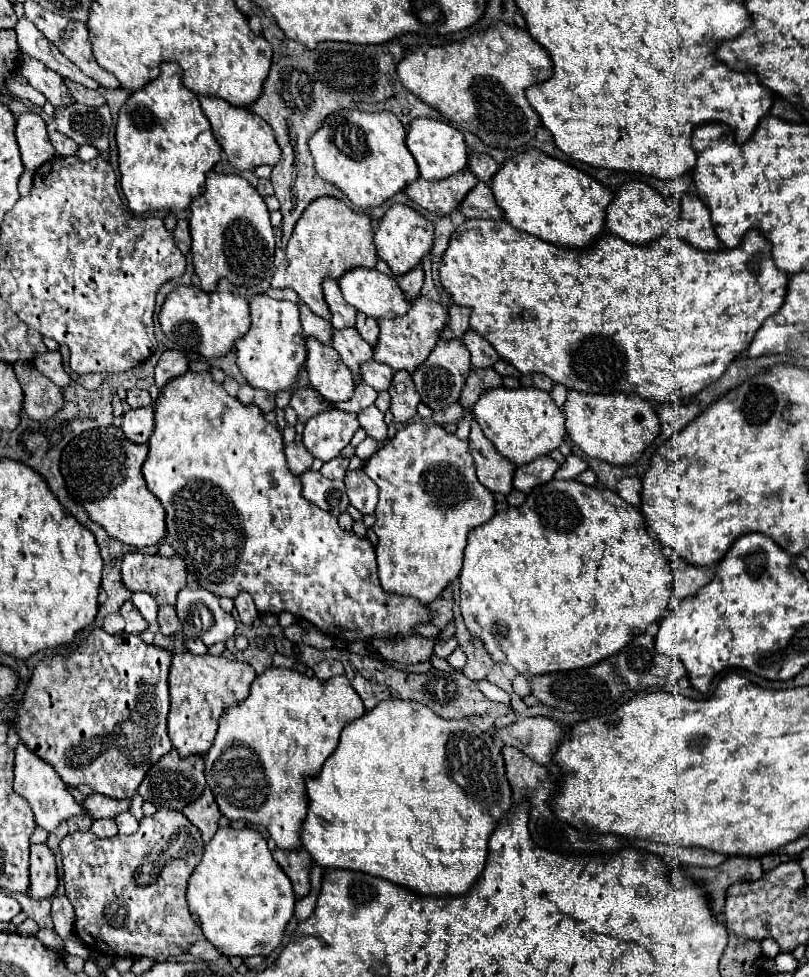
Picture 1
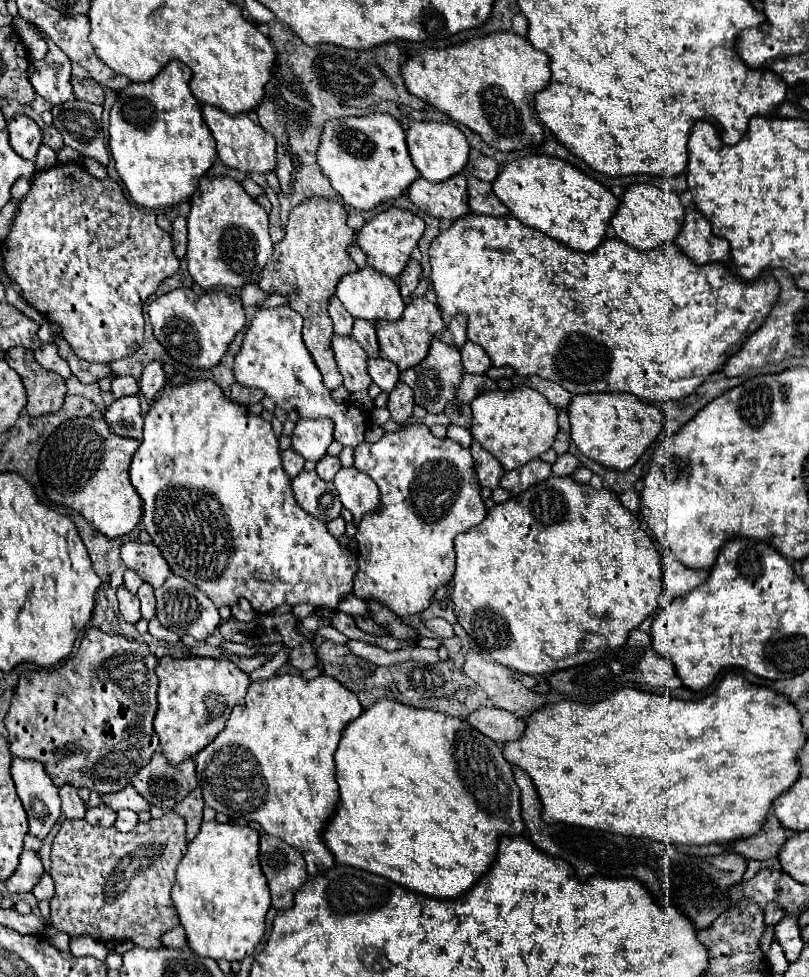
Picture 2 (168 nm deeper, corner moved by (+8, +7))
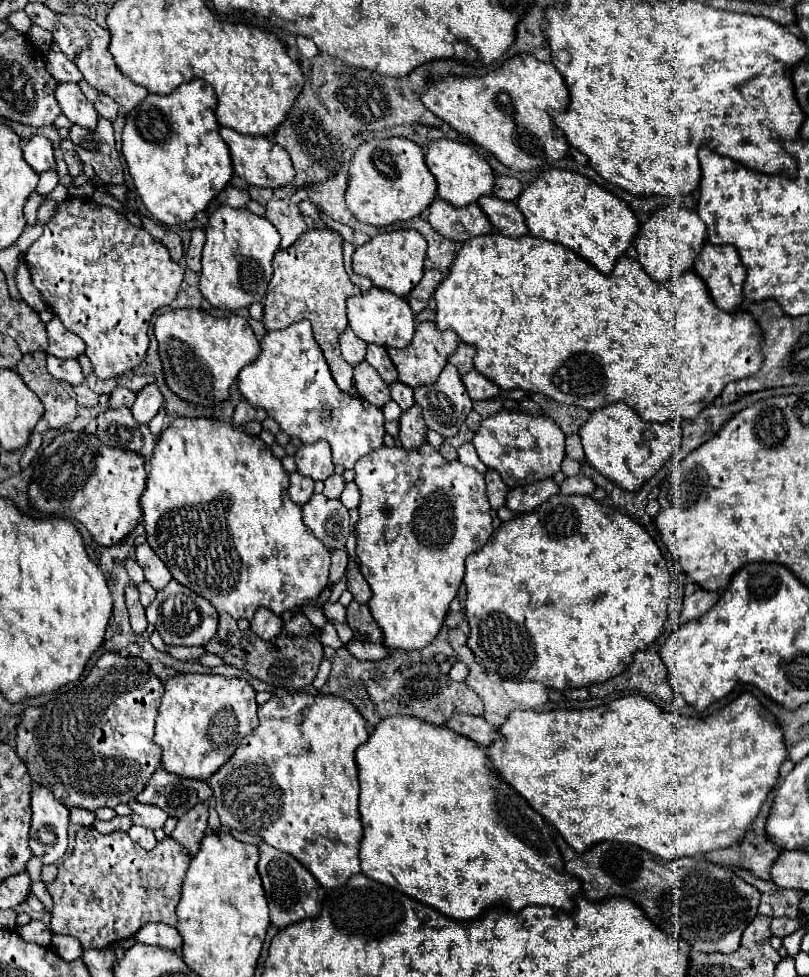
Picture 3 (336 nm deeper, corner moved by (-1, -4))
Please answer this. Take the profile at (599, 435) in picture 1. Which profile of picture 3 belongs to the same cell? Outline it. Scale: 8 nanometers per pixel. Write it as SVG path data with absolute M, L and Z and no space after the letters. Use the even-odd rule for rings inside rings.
M612 403L594 411L580 429L580 437L588 463L626 491L638 491L648 479L652 479L674 451L678 451L682 441L680 431L672 423L644 423L636 411L624 403Z

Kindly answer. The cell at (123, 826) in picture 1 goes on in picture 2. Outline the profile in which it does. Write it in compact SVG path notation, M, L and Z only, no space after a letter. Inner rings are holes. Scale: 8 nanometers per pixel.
M119 810L117 812L117 820L115 820L115 828L119 832L131 832L137 824L137 814L131 810Z

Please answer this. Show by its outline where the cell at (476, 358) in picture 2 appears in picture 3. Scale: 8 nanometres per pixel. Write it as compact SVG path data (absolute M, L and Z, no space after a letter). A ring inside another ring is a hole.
M472 369L468 375L464 375L462 381L464 381L464 387L466 387L466 391L468 391L468 395L470 395L472 401L494 399L494 397L500 393L498 385L494 385L488 377L480 375L480 373L474 371L474 369Z

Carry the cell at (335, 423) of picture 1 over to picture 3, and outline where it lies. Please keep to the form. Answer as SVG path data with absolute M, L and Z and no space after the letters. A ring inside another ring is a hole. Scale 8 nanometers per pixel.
M318 441L312 445L302 445L294 455L300 475L306 475L314 481L326 481L334 473L332 453L328 443Z

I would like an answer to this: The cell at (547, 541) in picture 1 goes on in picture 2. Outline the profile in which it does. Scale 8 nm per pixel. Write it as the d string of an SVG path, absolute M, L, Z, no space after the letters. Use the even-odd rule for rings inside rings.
M551 476L527 488L525 492L511 496L507 502L493 506L479 526L455 538L455 554L457 554L457 568L453 574L455 586L451 596L453 596L453 612L457 616L457 622L477 642L477 646L483 652L487 652L495 662L529 676L541 676L541 674L573 668L577 664L595 660L595 656L605 648L619 648L629 638L631 630L639 628L639 624L657 610L657 598L663 586L659 552L653 546L651 538L641 530L639 520L621 504L615 492L605 488L595 490L589 484L575 482L571 476Z

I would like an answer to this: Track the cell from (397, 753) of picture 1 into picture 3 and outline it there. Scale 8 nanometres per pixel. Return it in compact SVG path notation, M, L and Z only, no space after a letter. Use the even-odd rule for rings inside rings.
M396 715L396 717L384 719L374 729L374 733L368 737L368 741L358 747L356 763L358 763L358 771L360 771L360 815L362 815L362 825L364 825L364 839L360 845L360 865L362 865L364 875L368 875L370 879L376 879L378 883L384 883L392 889L398 889L398 891L406 893L408 897L422 901L424 905L430 905L456 921L478 919L480 915L484 915L484 911L488 911L492 907L506 907L512 911L520 911L528 905L548 905L548 907L572 913L574 897L580 893L582 887L580 887L578 879L564 869L562 855L554 843L552 827L548 827L544 817L538 815L512 787L508 787L500 777L496 777L494 771L490 771L486 753L476 743L450 731L448 727L436 727L436 725L424 723L420 719Z

